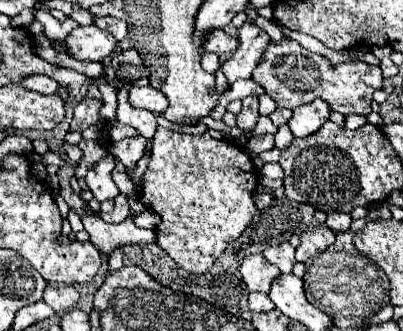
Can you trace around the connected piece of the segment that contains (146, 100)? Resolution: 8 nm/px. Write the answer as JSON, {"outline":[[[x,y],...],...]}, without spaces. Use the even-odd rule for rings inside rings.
{"outline":[[[133,86],[131,92],[129,92],[129,102],[131,106],[135,108],[145,108],[149,112],[165,112],[167,110],[167,98],[163,92],[147,86],[147,88],[139,88],[139,86]]]}

